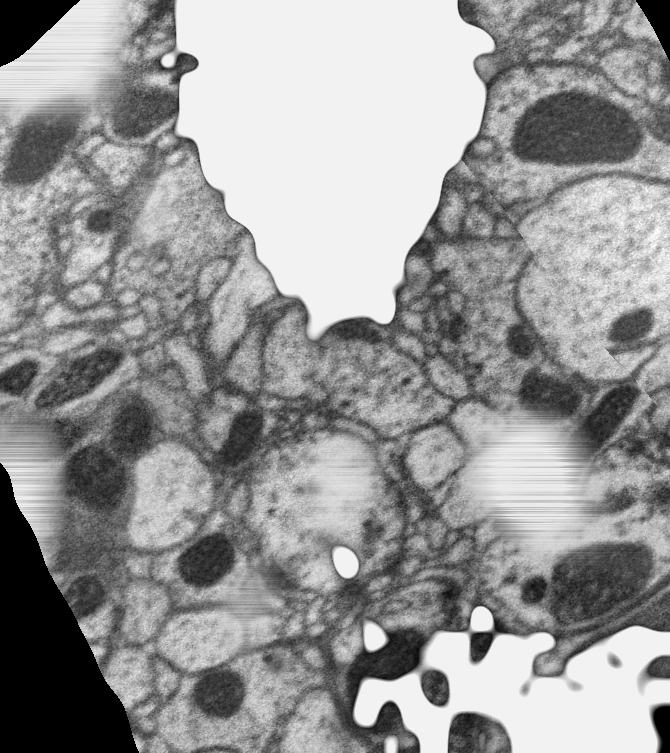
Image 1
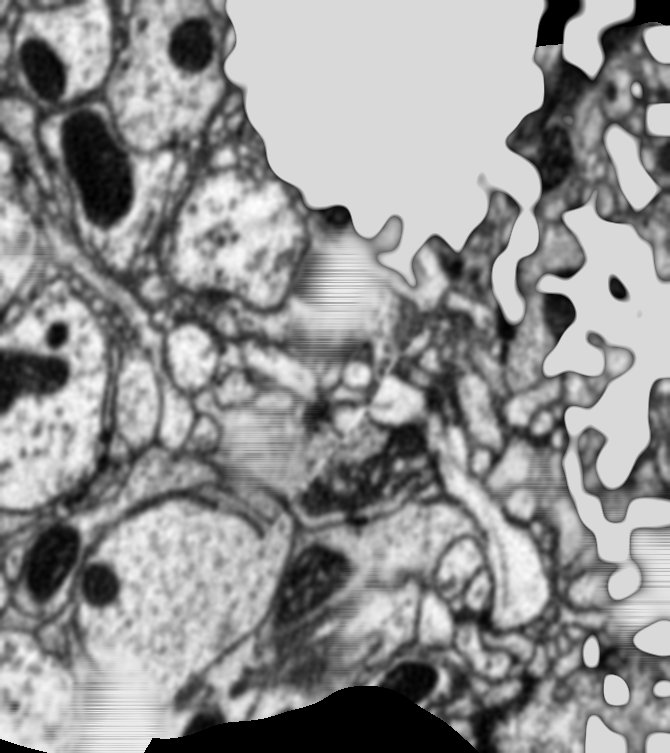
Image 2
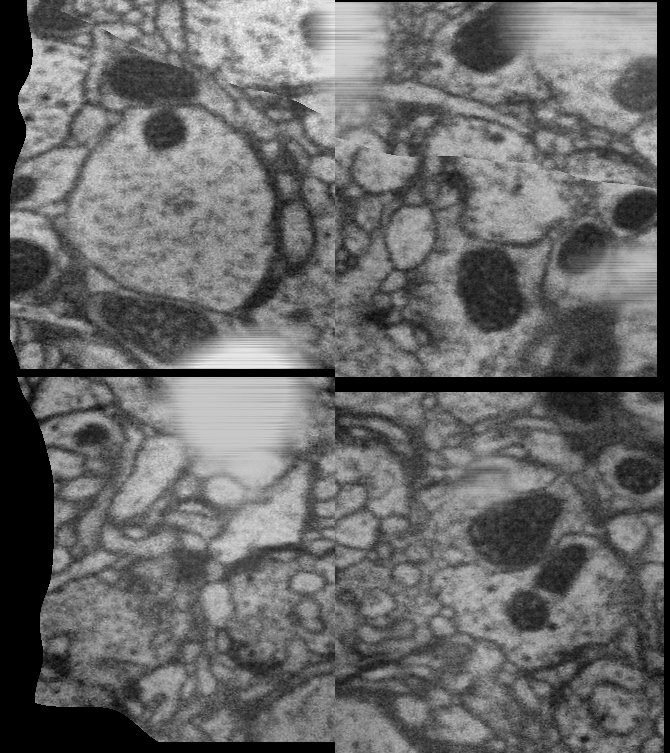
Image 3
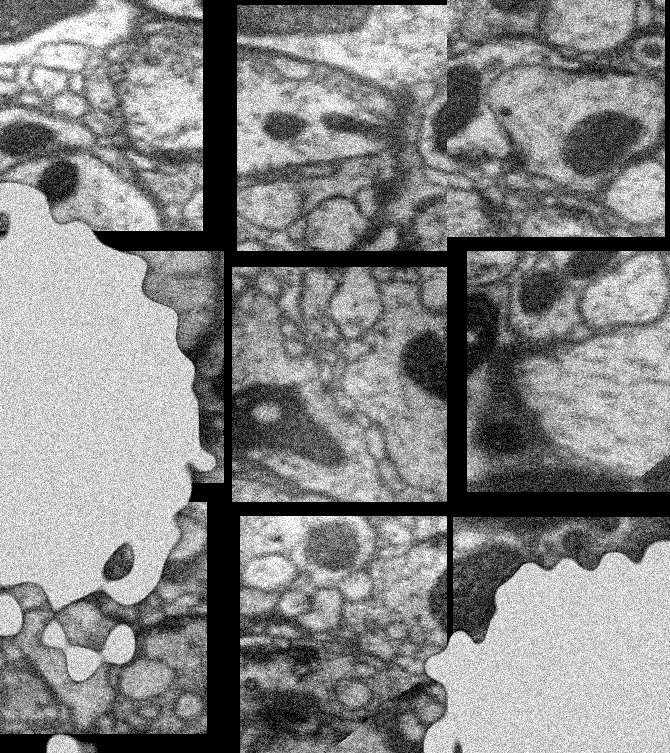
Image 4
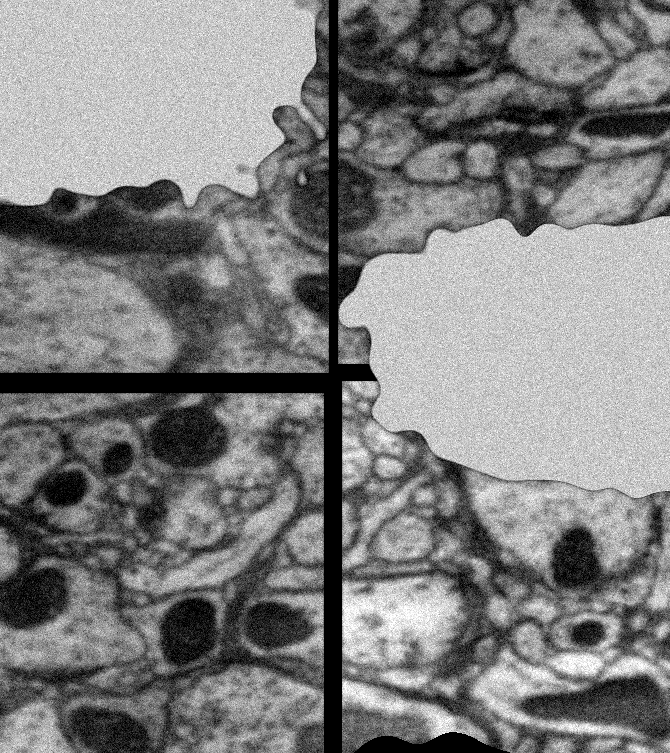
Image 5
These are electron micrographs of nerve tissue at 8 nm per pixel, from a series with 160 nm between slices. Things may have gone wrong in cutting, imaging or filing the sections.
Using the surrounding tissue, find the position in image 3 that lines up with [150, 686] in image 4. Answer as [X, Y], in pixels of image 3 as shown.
[238, 617]

